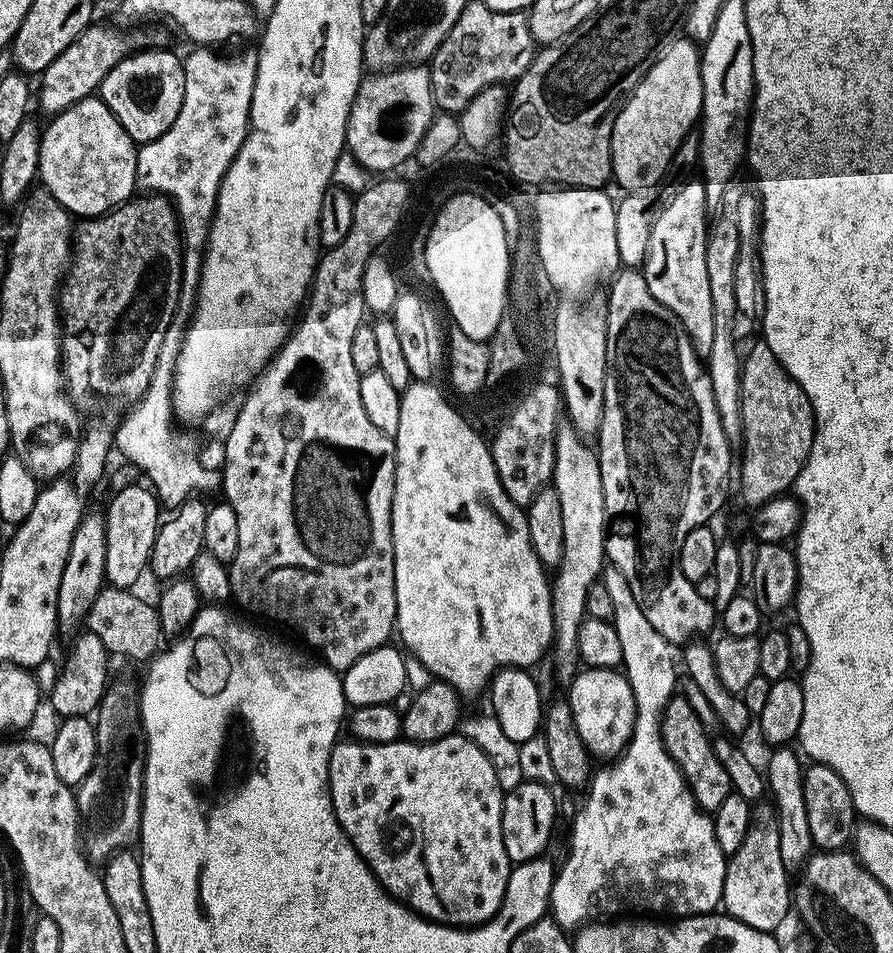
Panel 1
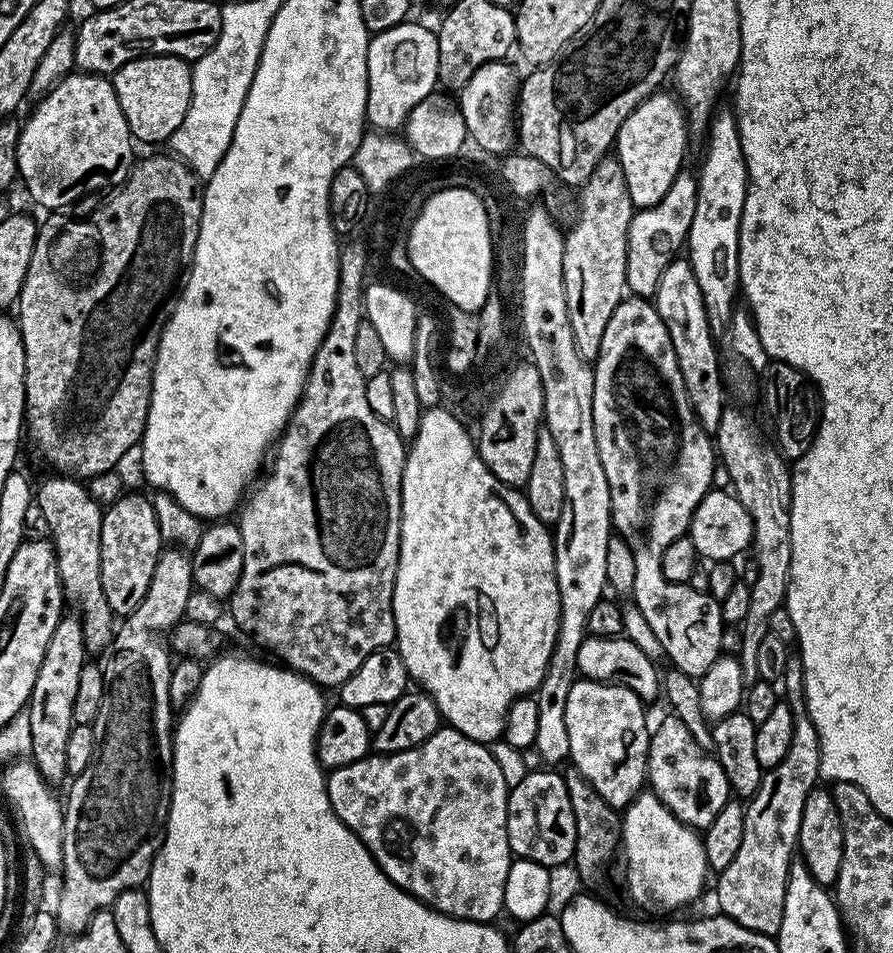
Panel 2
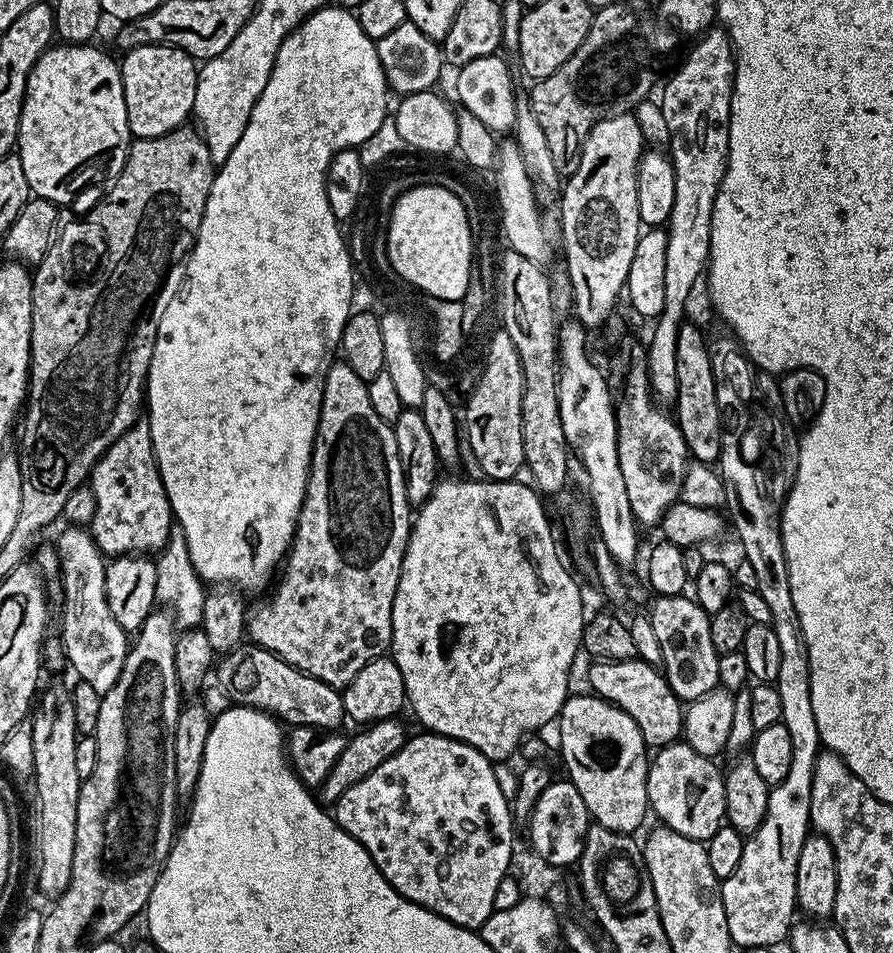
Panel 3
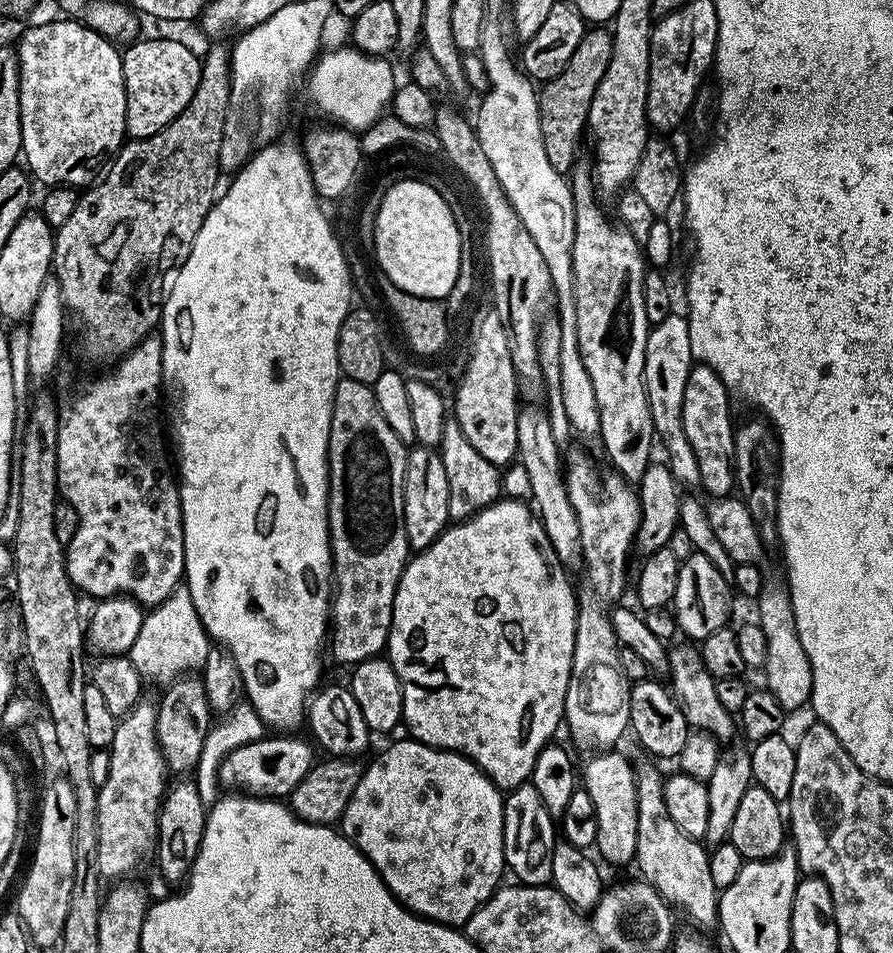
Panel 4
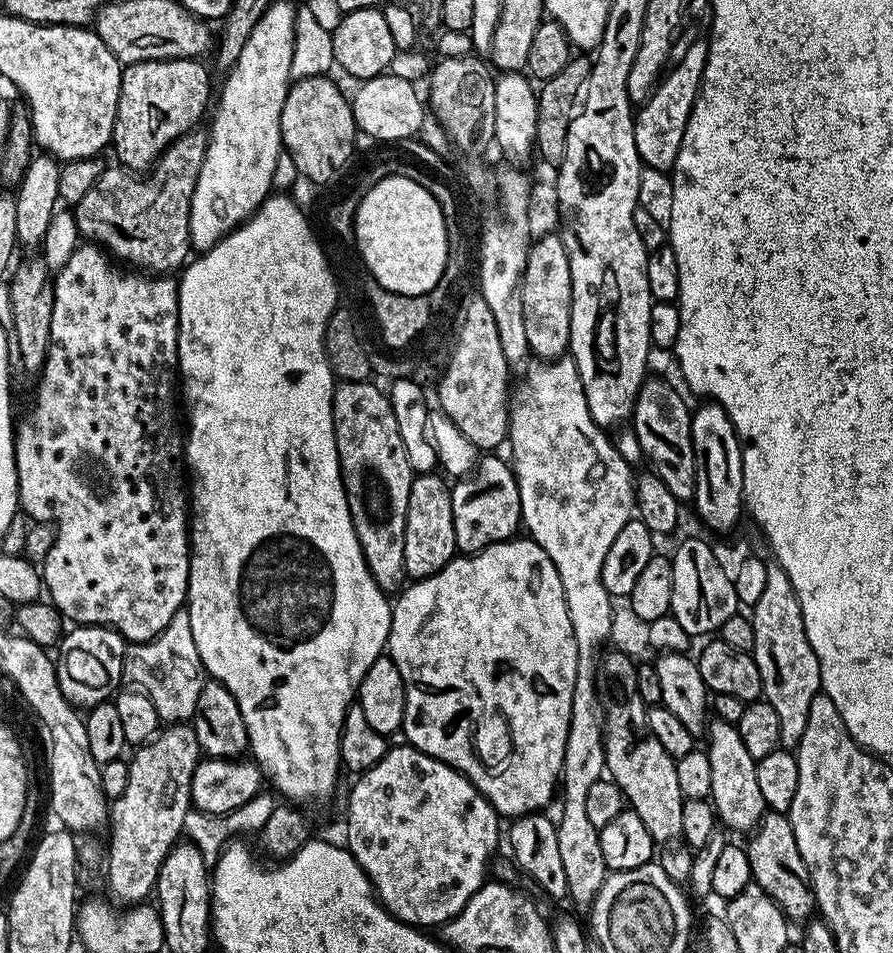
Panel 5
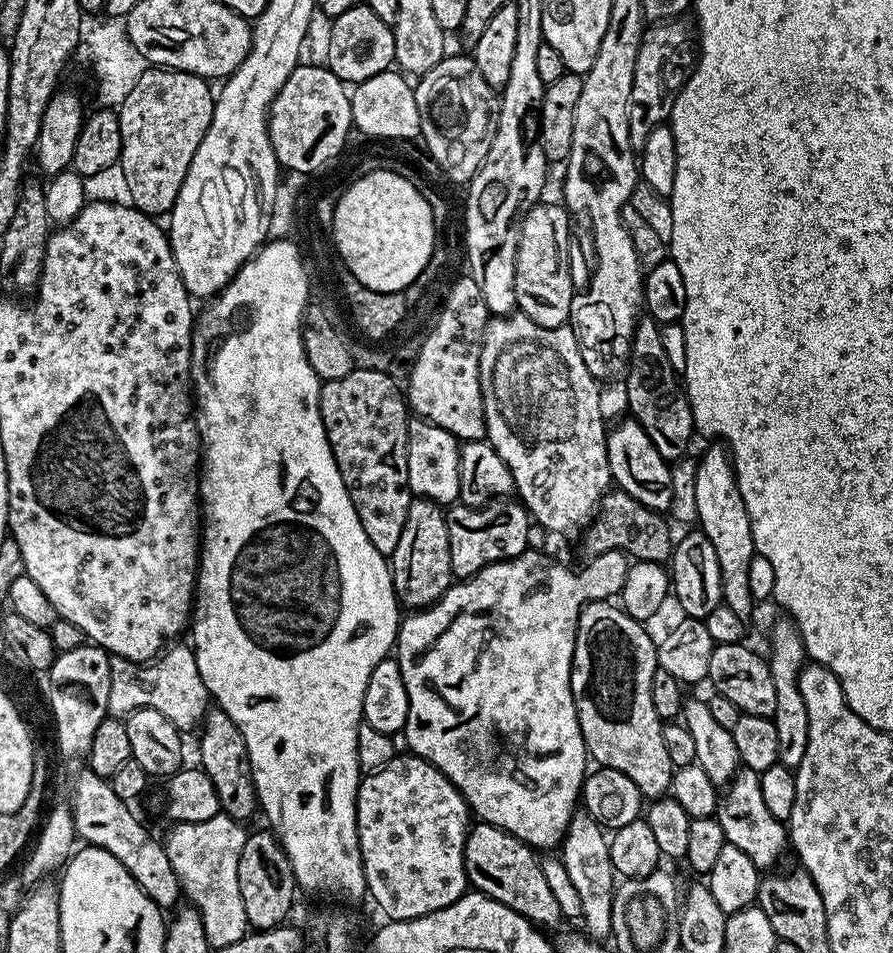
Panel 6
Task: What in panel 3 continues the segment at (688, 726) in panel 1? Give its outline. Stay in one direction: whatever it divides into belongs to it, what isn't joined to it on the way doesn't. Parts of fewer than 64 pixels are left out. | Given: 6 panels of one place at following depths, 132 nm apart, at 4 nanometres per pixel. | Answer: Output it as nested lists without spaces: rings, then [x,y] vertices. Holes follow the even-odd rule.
[[[667,744],[648,765],[648,807],[661,825],[691,840],[706,842],[725,823],[725,773],[711,756],[698,754],[689,744]]]

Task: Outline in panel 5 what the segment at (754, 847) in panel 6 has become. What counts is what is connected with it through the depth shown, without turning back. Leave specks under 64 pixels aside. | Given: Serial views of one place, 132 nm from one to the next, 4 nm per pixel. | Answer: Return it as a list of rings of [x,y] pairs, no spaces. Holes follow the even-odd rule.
[[[709,719],[706,724],[706,751],[710,758],[710,803],[716,811],[716,819],[729,833],[748,834],[760,823],[766,811],[762,790],[758,786],[756,760],[750,758],[742,734],[734,724],[725,720]]]

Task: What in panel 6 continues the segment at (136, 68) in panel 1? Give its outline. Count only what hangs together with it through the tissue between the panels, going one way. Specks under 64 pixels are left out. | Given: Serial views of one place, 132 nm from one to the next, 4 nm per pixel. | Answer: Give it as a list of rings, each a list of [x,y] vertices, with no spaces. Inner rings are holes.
[[[152,66],[142,72],[134,90],[118,107],[122,130],[118,169],[128,187],[127,199],[139,212],[161,218],[175,206],[178,190],[182,190],[190,162],[194,162],[194,154],[210,130],[216,109],[213,89],[208,88],[209,81],[202,76]]]

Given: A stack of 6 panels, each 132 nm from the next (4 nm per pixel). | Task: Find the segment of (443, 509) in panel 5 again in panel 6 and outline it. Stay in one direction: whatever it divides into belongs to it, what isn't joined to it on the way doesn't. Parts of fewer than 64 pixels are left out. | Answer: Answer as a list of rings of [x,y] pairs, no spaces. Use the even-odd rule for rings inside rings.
[[[416,498],[408,507],[402,538],[398,538],[398,546],[394,546],[390,557],[392,585],[397,601],[405,609],[419,610],[430,607],[435,600],[442,598],[442,594],[446,594],[446,590],[454,583],[450,566],[450,534],[446,530],[444,518],[441,505],[433,500]]]

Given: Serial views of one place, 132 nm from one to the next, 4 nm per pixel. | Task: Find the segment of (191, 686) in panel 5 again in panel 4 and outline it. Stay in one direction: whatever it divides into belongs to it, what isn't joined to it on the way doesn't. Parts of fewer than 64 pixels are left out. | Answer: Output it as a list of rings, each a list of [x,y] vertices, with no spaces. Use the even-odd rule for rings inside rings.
[[[181,586],[145,615],[127,657],[145,681],[153,680],[159,686],[167,686],[179,676],[199,673],[208,657],[209,647],[210,637],[202,626],[198,610],[194,610],[194,598],[190,598],[187,587]]]

